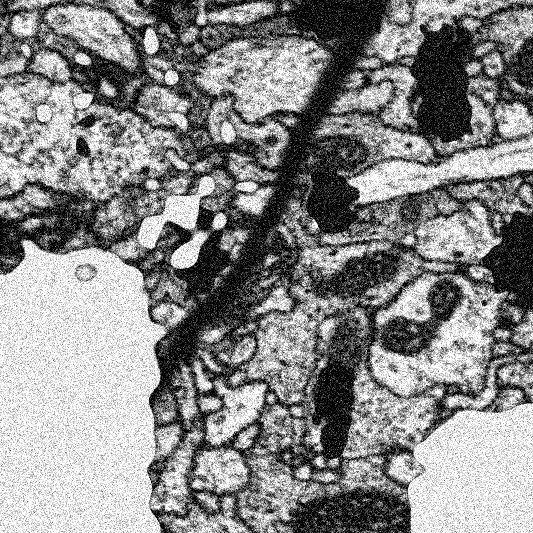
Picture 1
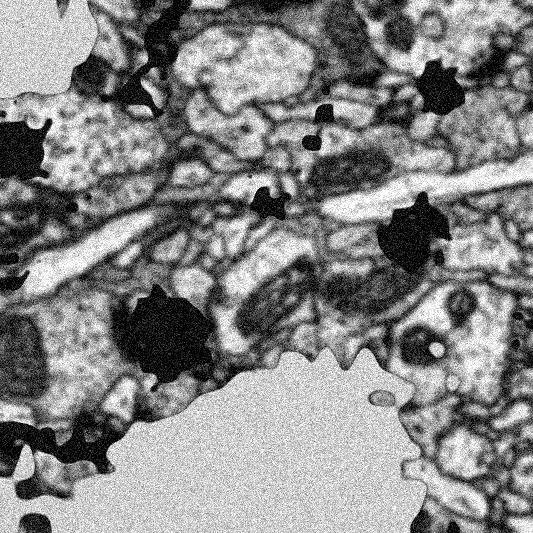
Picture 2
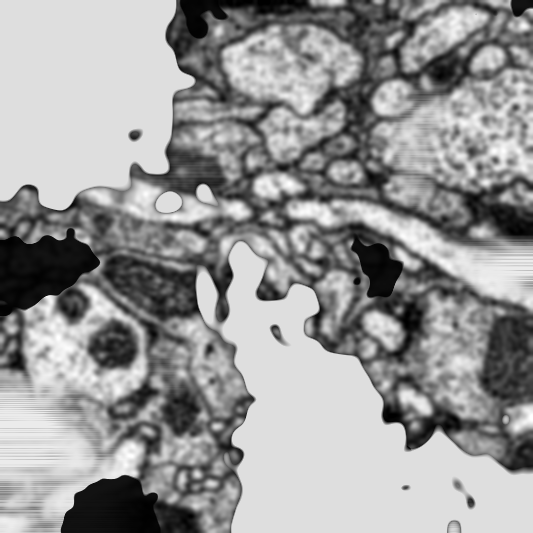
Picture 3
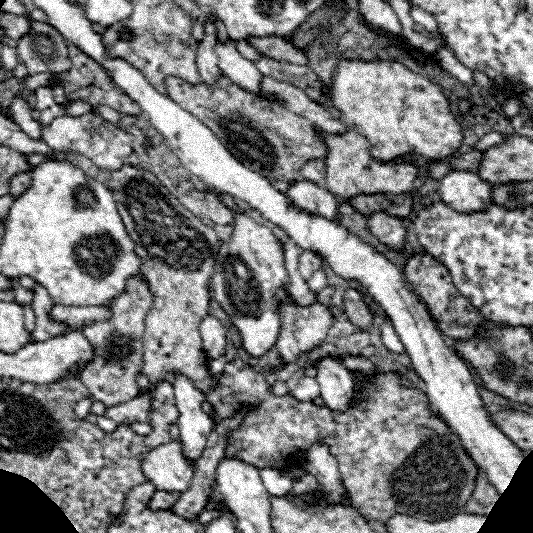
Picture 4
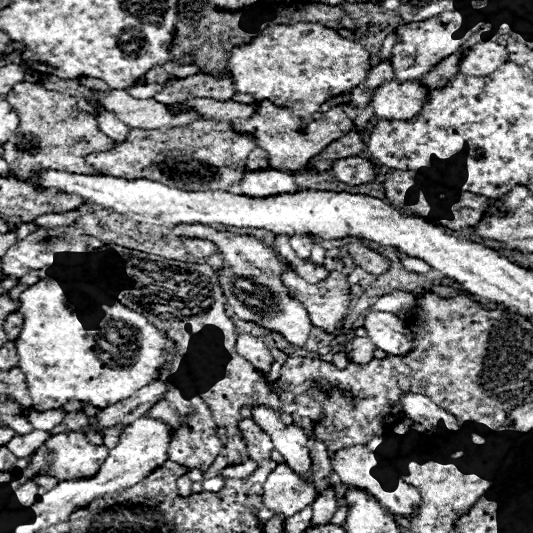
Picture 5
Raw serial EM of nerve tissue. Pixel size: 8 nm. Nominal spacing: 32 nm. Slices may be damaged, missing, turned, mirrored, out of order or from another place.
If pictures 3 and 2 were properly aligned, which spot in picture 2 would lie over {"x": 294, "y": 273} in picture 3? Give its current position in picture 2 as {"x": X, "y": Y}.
{"x": 238, "y": 273}

